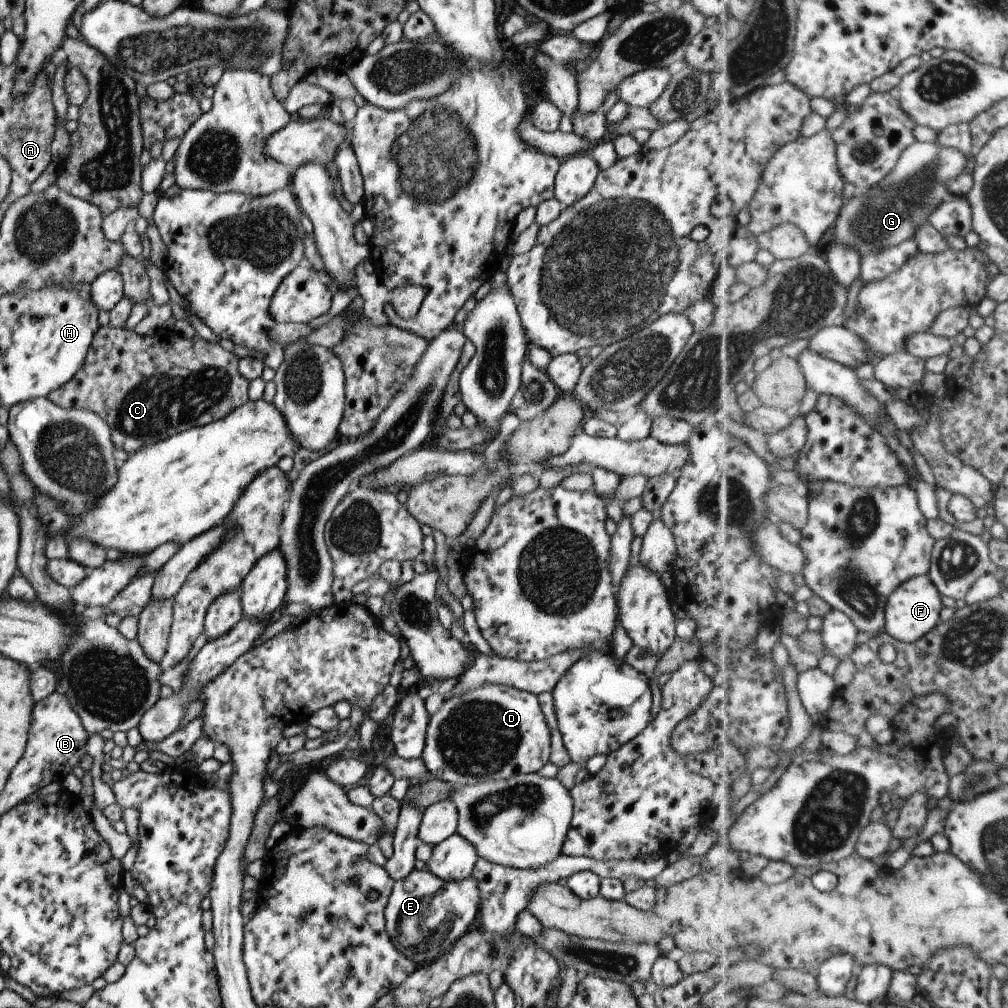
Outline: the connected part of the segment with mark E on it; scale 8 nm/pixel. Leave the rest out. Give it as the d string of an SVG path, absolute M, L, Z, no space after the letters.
M427 868L414 869L394 883L384 911L386 932L400 954L419 966L427 965L448 952L470 930L479 908L480 888L473 876L446 882Z

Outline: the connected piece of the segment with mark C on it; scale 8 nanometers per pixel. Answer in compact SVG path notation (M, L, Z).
M99 327L82 368L47 397L65 409L96 412L110 426L115 449L124 450L130 455L189 428L224 418L235 408L246 404L249 401L249 381L238 372L238 361L238 356L233 352L198 336L187 339L176 332L168 337L158 334L146 336L126 327Z

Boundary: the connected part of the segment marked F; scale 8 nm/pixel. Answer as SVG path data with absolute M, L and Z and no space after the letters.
M931 575L917 576L904 583L888 601L886 631L905 643L922 640L942 622L942 610L945 607L942 595Z

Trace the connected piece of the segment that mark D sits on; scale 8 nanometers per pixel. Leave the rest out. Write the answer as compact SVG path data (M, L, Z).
M486 684L460 696L447 697L440 710L429 715L424 750L420 760L433 778L452 785L473 785L509 779L513 775L538 773L550 760L551 732L538 695L505 684Z

